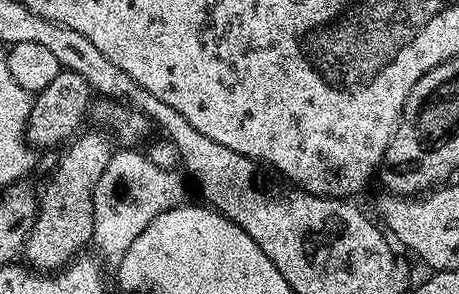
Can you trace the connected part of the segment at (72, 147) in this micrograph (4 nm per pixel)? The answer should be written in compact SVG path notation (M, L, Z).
M104 133L84 134L74 137L64 147L65 155L58 160L57 171L50 176L45 190L43 186L40 191L37 219L23 251L24 261L38 272L56 272L68 266L84 251L81 249L85 245L88 247L92 243L95 224L93 193L115 146Z

